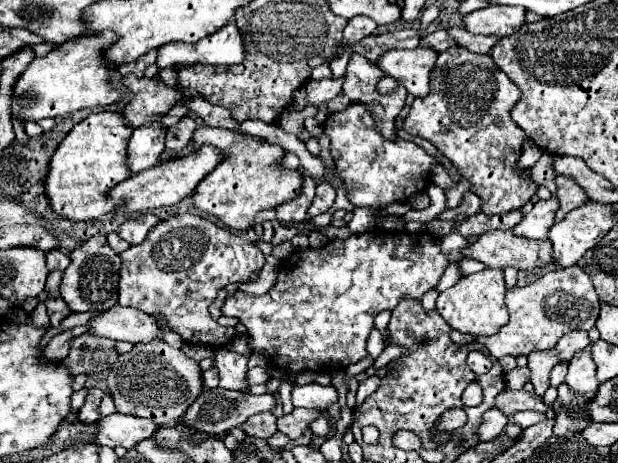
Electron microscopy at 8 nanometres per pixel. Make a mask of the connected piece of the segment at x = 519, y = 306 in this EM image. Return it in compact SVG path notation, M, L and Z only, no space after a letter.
M577 265L545 273L525 287L513 287L507 293L505 303L511 315L509 323L491 337L477 337L477 341L483 343L497 359L505 355L519 357L529 355L531 351L553 349L563 335L575 329L591 331L601 307L589 275Z

